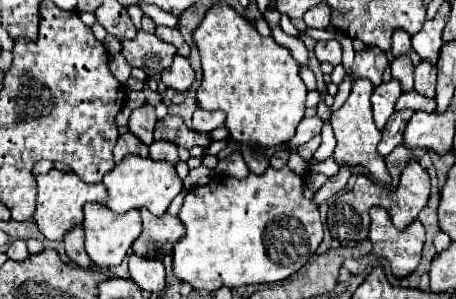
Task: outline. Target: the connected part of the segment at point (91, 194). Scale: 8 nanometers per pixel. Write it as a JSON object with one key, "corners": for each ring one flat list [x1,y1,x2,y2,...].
{"corners":[[52,169,46,175,36,177,38,183,38,197,36,197,36,211,34,211,34,223,38,231,50,239,50,241,62,241,62,237,74,229,76,225,82,225,82,207,84,203,104,203,106,201,106,187,104,185,86,185,82,179,78,179,76,173,62,173,58,169]]}

